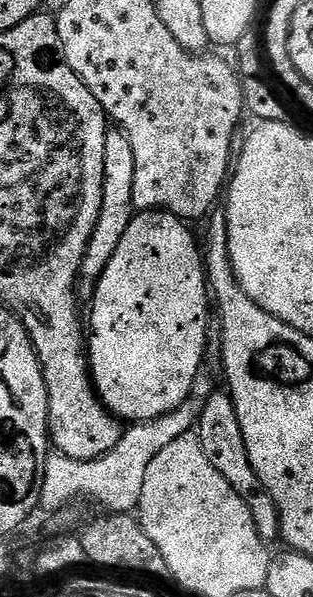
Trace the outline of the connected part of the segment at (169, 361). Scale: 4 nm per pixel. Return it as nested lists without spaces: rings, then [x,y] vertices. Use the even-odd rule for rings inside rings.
[[[137,212],[131,226],[127,226],[127,234],[119,242],[119,250],[115,250],[115,258],[107,262],[107,270],[98,278],[93,292],[93,313],[87,316],[87,359],[89,374],[97,396],[108,412],[113,413],[122,422],[144,422],[158,420],[168,412],[174,412],[178,406],[186,403],[193,392],[193,383],[201,372],[201,363],[205,360],[205,347],[209,344],[209,312],[211,316],[211,289],[207,283],[207,273],[202,249],[197,248],[197,240],[189,233],[190,225],[169,212]]]

